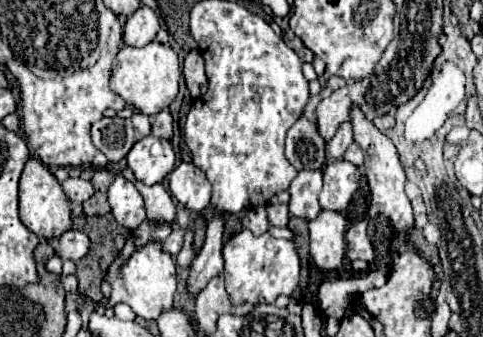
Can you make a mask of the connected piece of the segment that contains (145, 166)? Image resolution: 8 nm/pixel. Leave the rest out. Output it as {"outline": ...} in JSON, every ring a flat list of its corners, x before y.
{"outline":[[149,135,137,141,127,153,127,165,135,173,137,181,155,185,163,183,163,179,175,169,175,153,167,139]]}

